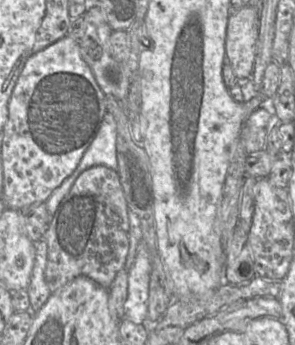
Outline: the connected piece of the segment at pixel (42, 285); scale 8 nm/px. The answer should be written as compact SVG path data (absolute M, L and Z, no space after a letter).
M44 238L33 243L35 243L36 255L30 282L26 290L30 300L30 311L35 314L47 302L51 291L45 281L47 243Z

